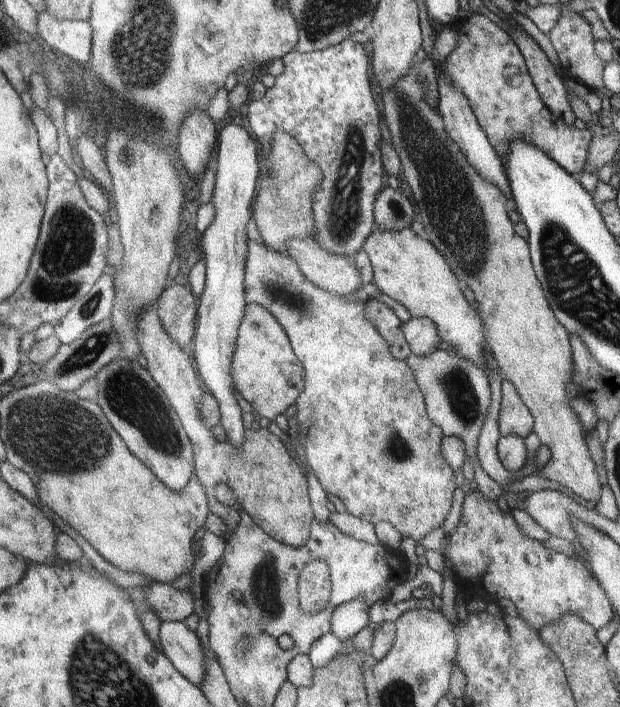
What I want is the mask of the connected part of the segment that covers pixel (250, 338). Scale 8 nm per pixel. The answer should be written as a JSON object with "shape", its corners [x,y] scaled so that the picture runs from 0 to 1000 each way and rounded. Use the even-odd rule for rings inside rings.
{"shape":[[[406,429],[389,461],[382,504],[377,513],[382,552],[423,590],[445,594],[484,566],[495,545],[495,523],[473,491],[466,470],[434,437]]]}

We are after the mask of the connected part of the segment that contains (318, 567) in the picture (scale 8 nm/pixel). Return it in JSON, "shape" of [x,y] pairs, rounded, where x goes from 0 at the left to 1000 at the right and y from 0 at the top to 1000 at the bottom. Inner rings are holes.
{"shape":[[[513,792],[484,805],[481,839],[494,868],[523,866],[537,847],[537,823],[529,795]]]}

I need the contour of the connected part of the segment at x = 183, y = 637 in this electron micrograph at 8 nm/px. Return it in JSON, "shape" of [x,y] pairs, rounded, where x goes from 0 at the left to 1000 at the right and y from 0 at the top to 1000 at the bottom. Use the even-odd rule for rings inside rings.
{"shape":[[[266,878],[260,884],[258,901],[263,921],[287,948],[326,975],[335,946],[332,922],[319,897],[306,891],[298,878]]]}

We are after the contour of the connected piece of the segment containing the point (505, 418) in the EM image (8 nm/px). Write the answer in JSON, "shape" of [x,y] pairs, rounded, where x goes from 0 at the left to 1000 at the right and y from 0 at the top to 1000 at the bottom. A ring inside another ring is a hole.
{"shape":[[[815,536],[811,550],[815,556],[806,595],[811,617],[839,615],[852,620],[865,608],[861,584],[823,536]]]}

